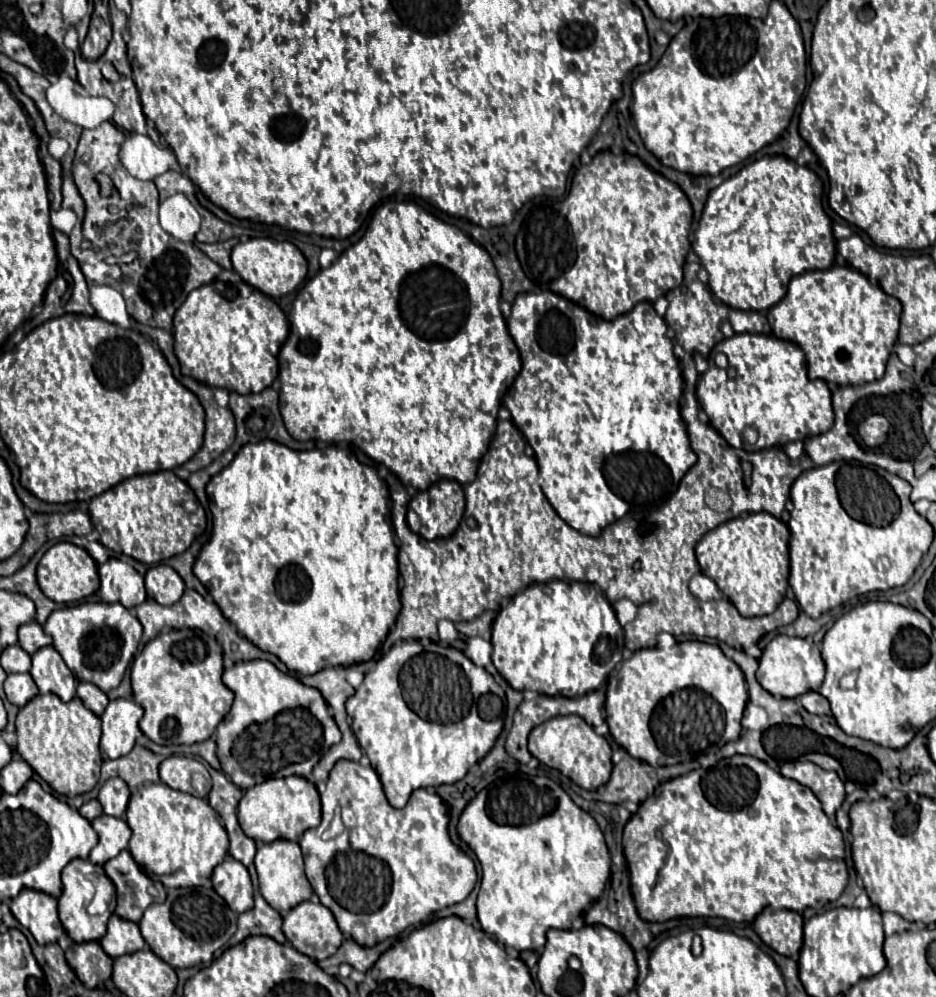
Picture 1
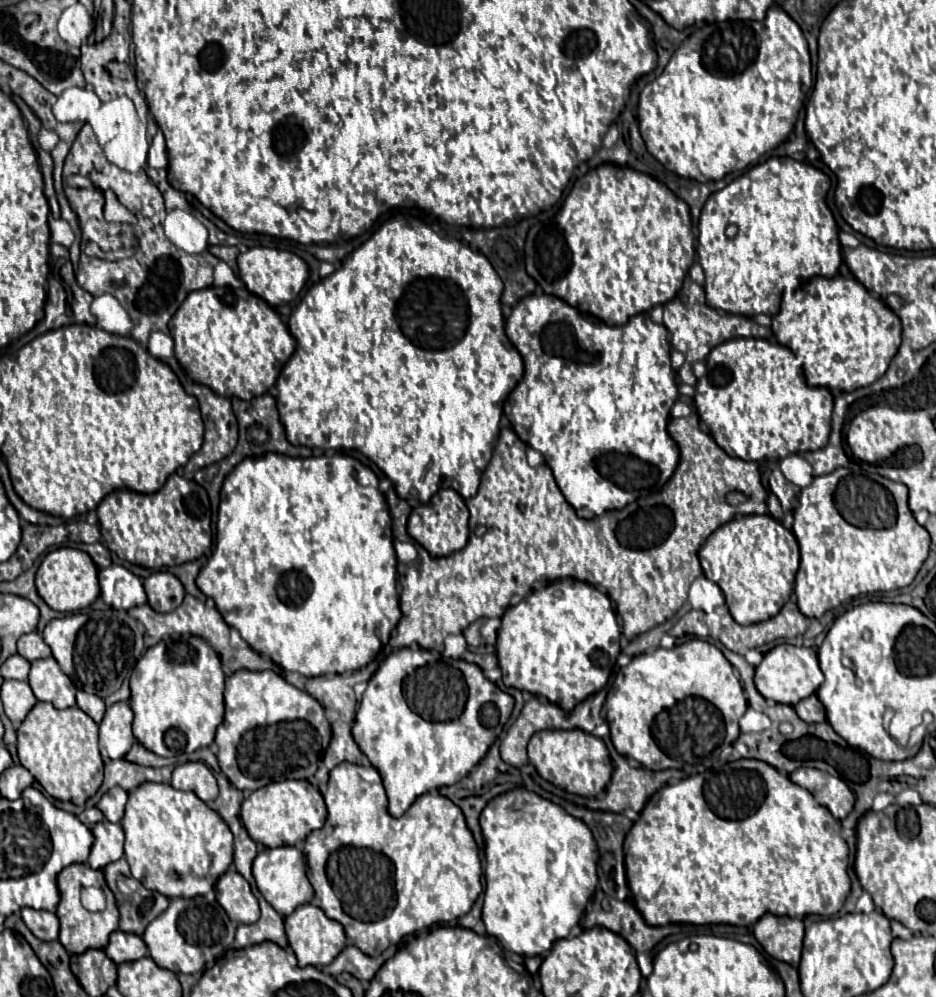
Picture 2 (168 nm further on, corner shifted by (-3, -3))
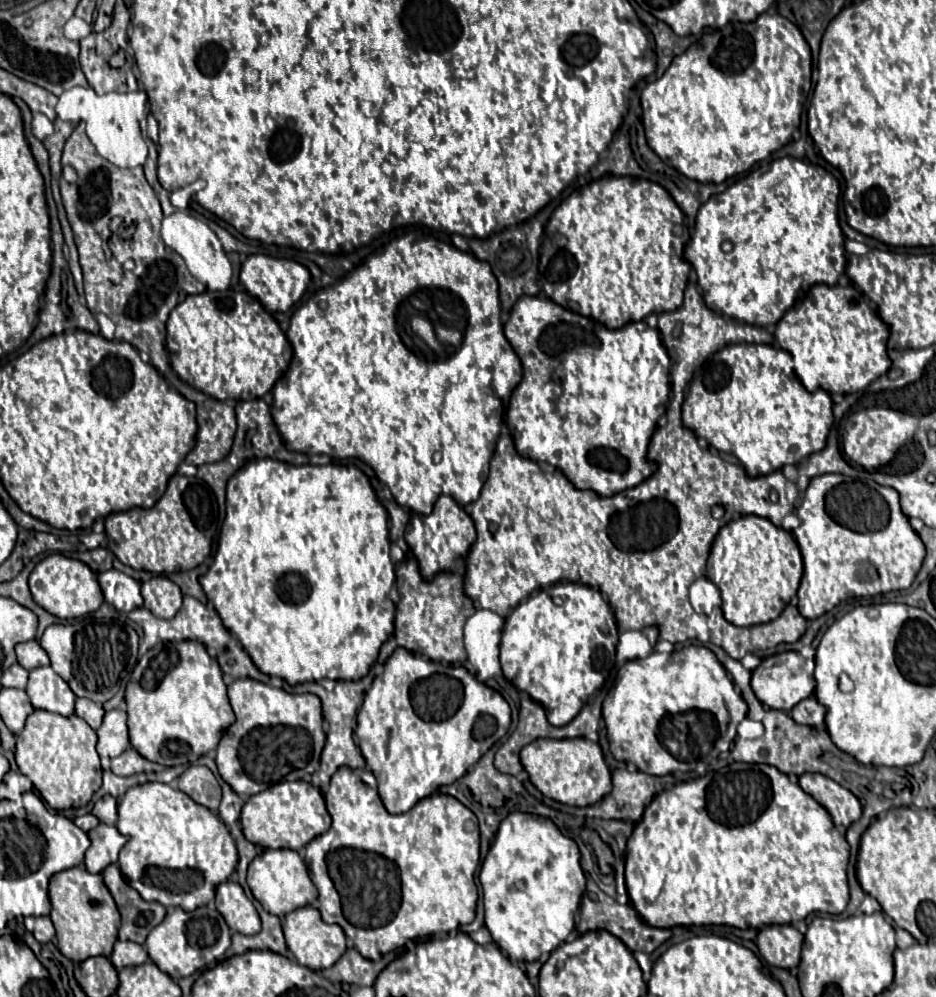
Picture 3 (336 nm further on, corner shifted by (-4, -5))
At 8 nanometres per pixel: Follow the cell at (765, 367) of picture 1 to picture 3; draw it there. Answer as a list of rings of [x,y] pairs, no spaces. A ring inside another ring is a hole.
[[[735,343],[717,351],[705,361],[701,373],[689,385],[689,393],[683,401],[683,423],[697,437],[709,441],[719,453],[733,455],[749,475],[767,475],[783,465],[797,465],[803,457],[817,453],[825,447],[827,435],[834,421],[833,401],[825,391],[809,393],[803,389],[799,377],[795,377],[791,355],[773,345]]]

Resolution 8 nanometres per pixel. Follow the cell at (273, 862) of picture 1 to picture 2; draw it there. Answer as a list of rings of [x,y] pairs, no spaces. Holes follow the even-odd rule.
[[[276,847],[260,851],[254,859],[252,875],[258,891],[280,915],[290,915],[298,905],[310,903],[314,897],[314,889],[306,877],[306,859],[296,847]]]

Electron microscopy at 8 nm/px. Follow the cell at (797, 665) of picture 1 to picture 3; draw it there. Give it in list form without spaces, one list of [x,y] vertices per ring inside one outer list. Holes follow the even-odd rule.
[[[783,651],[777,655],[771,655],[761,661],[761,665],[753,671],[751,687],[757,695],[757,699],[771,709],[781,709],[781,711],[791,711],[799,701],[807,699],[815,691],[815,677],[813,677],[813,667],[815,663],[811,659],[805,659],[797,651]]]

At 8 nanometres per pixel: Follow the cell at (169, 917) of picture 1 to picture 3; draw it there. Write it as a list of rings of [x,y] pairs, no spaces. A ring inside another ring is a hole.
[[[213,903],[187,913],[179,907],[169,907],[167,917],[159,923],[147,937],[145,947],[151,961],[175,981],[189,977],[195,971],[213,967],[225,955],[231,945],[231,929],[223,921],[223,915],[215,909]]]

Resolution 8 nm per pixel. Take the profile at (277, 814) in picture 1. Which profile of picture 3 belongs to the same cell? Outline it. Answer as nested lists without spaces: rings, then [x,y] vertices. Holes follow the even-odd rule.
[[[281,781],[247,799],[240,815],[245,837],[261,847],[269,849],[303,849],[315,835],[325,833],[331,827],[331,815],[325,809],[323,795],[311,783],[305,781]]]

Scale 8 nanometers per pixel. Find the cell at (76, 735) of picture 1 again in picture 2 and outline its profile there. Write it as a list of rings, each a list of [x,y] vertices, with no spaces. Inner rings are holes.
[[[36,703],[34,709],[26,715],[18,729],[18,759],[22,767],[26,767],[32,777],[44,787],[48,795],[60,801],[72,801],[74,805],[84,805],[98,787],[102,785],[102,757],[98,751],[98,725],[78,707],[54,709],[52,703]]]

